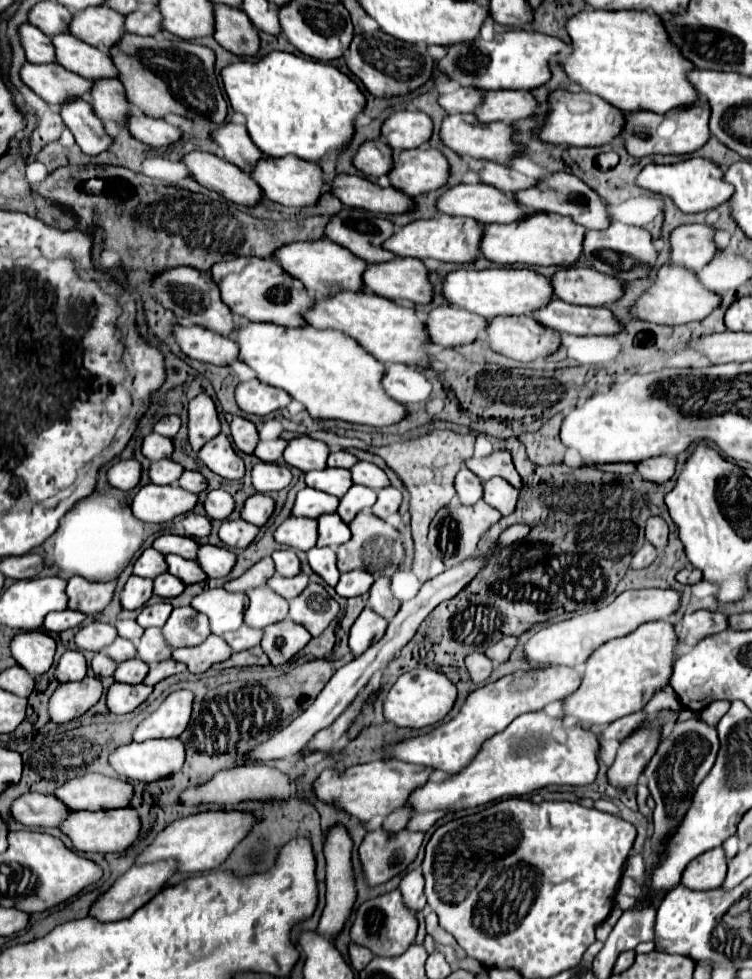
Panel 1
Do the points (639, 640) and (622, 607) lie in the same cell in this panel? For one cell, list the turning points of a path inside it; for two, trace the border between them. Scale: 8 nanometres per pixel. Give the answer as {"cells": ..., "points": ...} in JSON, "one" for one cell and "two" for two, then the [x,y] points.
{"cells":"two","points":[[582,668],[591,657],[591,654],[594,654],[595,650],[598,650],[603,644],[623,636],[628,636],[643,624],[655,620],[673,620]]}

